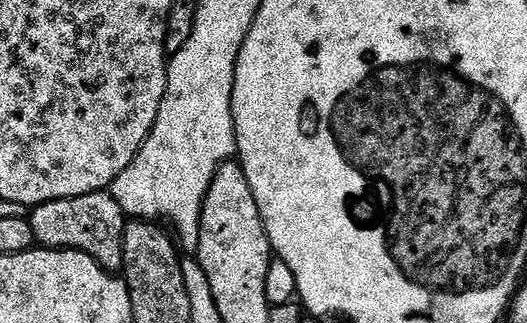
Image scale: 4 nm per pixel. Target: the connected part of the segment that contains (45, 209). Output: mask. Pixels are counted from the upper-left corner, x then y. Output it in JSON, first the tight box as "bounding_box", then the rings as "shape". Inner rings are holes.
{"bounding_box":[27,191,126,273],"shape":[[[95,191],[73,199],[46,201],[31,208],[27,220],[34,229],[34,237],[41,248],[81,251],[94,257],[98,265],[113,273],[123,268],[122,241],[126,216],[118,201],[114,201],[108,191]]]}

